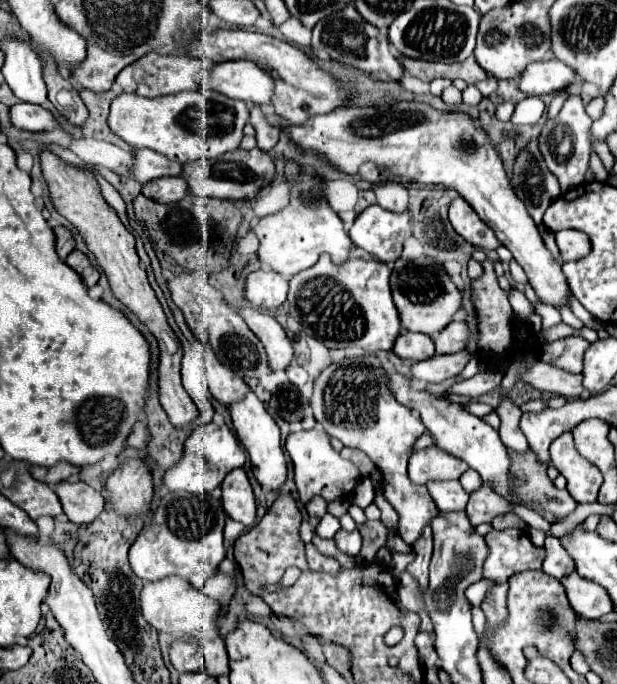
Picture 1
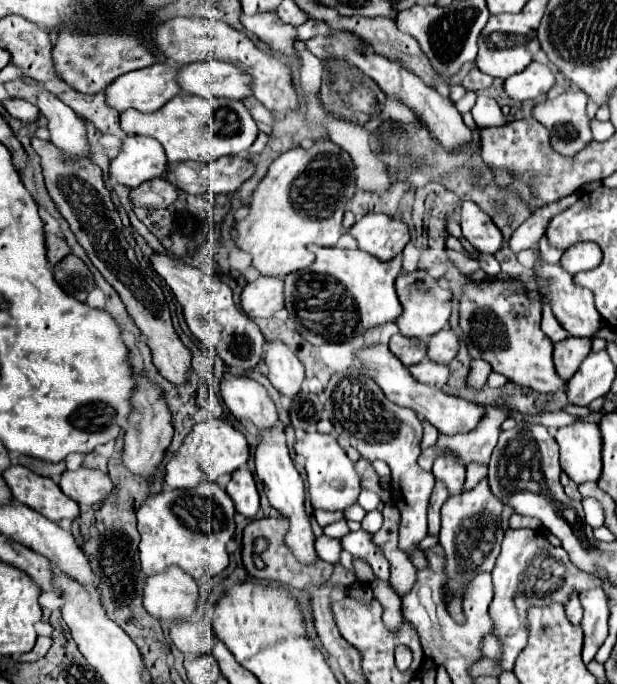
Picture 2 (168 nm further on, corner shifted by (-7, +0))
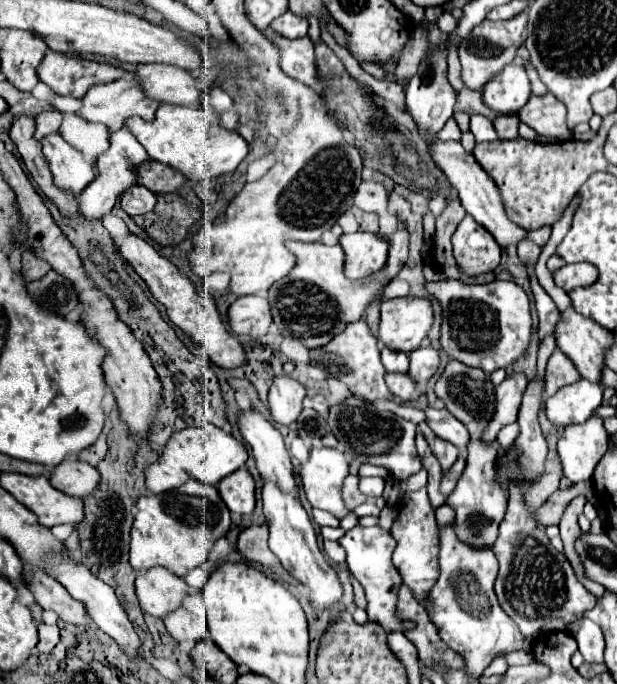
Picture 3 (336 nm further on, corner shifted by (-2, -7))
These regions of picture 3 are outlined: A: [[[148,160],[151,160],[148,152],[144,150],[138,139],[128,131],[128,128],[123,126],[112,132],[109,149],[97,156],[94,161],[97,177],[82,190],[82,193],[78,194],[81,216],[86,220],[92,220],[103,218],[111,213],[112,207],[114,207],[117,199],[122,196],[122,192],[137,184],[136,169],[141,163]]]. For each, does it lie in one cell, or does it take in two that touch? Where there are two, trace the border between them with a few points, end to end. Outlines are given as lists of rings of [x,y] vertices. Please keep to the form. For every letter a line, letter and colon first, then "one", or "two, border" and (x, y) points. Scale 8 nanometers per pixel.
A: one

